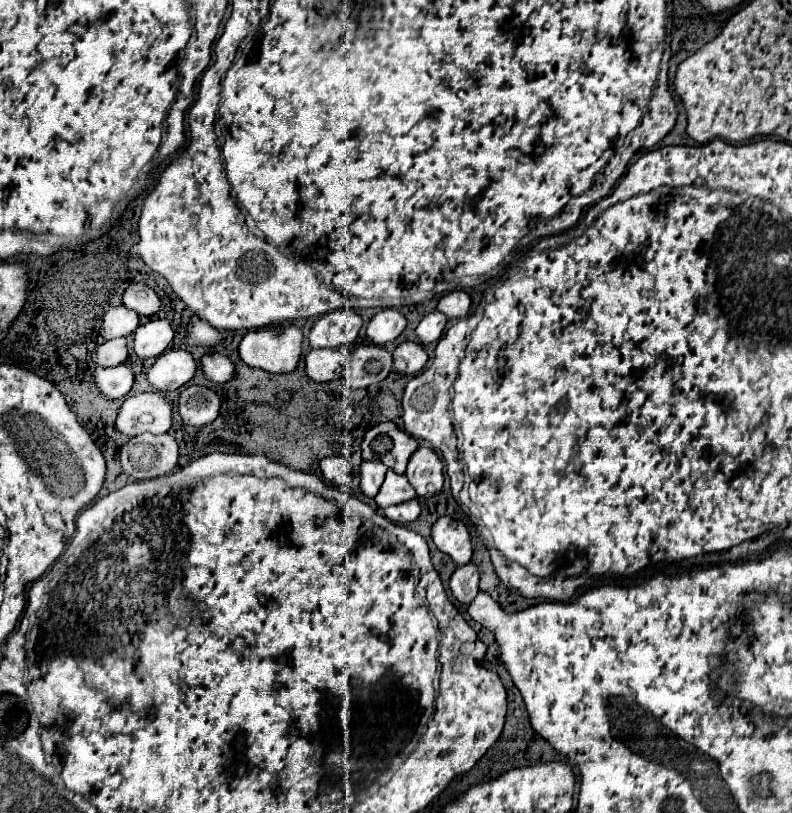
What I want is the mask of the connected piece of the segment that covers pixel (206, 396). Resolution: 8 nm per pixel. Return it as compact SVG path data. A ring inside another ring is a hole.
M190 385L180 393L178 411L180 411L180 417L186 425L204 427L218 417L220 399L208 387Z

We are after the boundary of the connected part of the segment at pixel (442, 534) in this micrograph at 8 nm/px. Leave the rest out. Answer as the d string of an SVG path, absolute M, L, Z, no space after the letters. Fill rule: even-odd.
M440 517L432 525L432 541L438 551L450 555L456 565L464 565L472 557L470 535L462 521L456 521L452 517Z

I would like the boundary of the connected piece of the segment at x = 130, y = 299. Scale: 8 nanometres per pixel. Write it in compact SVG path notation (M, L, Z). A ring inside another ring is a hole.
M142 283L130 285L124 291L124 305L128 309L134 309L142 317L154 317L162 309L162 301L156 295L156 291L150 289L148 285L142 285Z

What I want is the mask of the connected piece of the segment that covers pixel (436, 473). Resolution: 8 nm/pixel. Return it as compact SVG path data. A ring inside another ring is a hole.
M418 447L412 453L406 469L406 477L410 485L416 489L418 497L432 497L442 491L444 475L442 475L442 461L430 447Z

